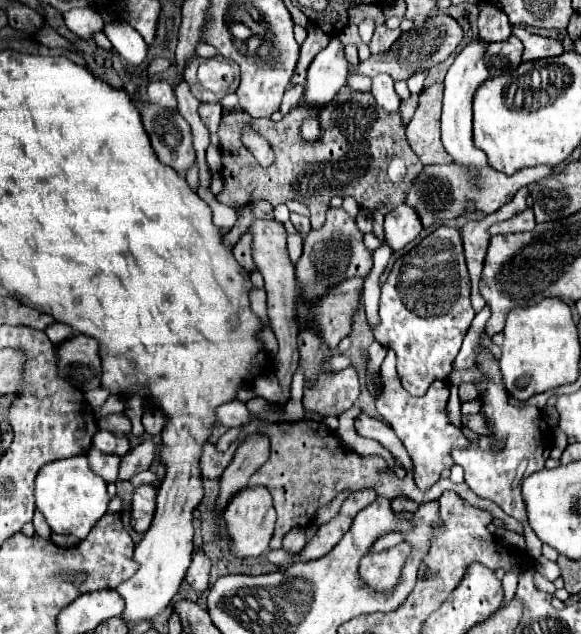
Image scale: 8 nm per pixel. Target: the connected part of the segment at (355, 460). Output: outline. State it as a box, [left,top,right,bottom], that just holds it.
[201,418,523,550]

